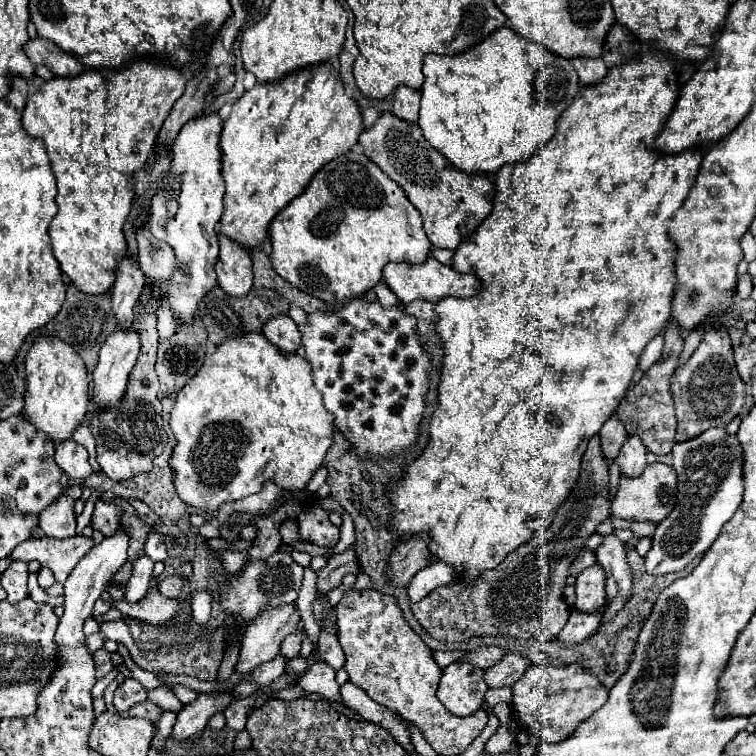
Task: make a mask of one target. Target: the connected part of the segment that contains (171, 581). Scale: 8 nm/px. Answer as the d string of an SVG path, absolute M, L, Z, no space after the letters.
M166 577L162 583L160 583L160 593L168 599L174 599L182 589L182 579L180 577Z

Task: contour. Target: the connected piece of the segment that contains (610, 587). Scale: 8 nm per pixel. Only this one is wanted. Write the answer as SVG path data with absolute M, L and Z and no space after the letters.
M606 535L602 547L596 551L598 563L606 573L606 609L602 615L602 625L606 625L632 595L632 571L626 559L626 547L616 535Z

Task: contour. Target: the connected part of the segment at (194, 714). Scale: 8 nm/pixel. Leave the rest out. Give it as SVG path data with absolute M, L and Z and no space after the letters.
M200 693L194 703L184 705L184 709L178 713L178 719L176 719L172 733L170 733L172 739L188 739L194 733L202 731L208 725L210 717L216 711L226 709L230 701L232 701L230 693L222 693L222 695Z

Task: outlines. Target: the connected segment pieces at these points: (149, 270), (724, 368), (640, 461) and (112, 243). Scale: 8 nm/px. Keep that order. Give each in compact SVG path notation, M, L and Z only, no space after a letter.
M142 229L136 235L138 239L138 259L142 263L144 275L166 281L174 269L174 251L170 245L158 241L150 229Z
M724 327L706 329L700 347L694 351L688 363L684 367L678 367L676 373L672 375L670 391L678 417L676 429L678 443L694 439L710 427L726 427L738 415L738 411L744 405L746 385L736 373L730 337Z
M626 439L626 443L622 445L622 451L618 455L618 465L620 465L620 473L624 477L640 477L646 463L646 447L642 447L642 443L638 443L638 439Z
M136 59L132 63L128 63L126 67L122 67L120 71L112 71L112 69L86 69L84 73L80 73L78 77L70 77L70 79L62 79L62 77L54 77L50 81L46 81L34 95L28 95L28 103L24 109L24 127L32 137L38 137L46 143L48 147L48 155L52 161L52 171L56 175L58 181L58 195L56 195L56 203L58 203L58 213L54 215L52 223L50 223L50 237L52 237L52 251L56 261L60 263L60 269L64 275L68 275L70 283L86 293L86 295L104 295L114 279L116 279L116 265L118 265L118 255L124 255L126 251L126 239L122 235L122 225L130 213L132 201L134 201L134 173L142 171L150 159L150 151L154 147L154 139L158 137L158 131L166 119L166 115L170 113L170 107L176 103L178 95L182 95L186 87L186 79L182 77L182 73L174 67L170 67L168 63L162 63L158 59Z

